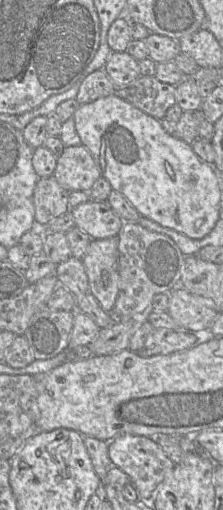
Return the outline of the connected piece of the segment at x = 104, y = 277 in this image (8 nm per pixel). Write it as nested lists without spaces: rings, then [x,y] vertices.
[[[117,236],[92,239],[81,260],[89,291],[104,311],[112,312],[119,292]]]

